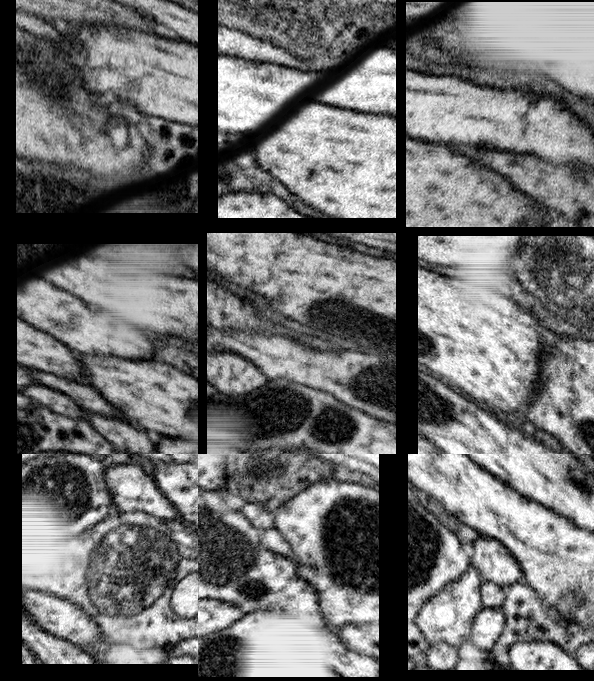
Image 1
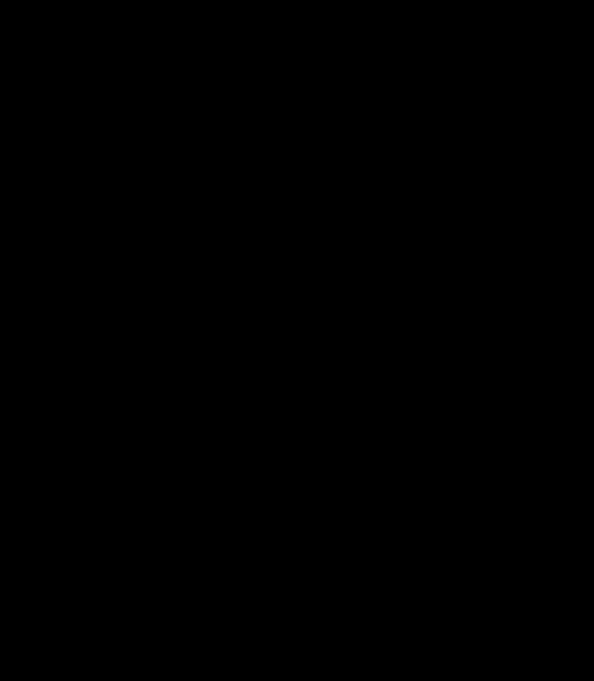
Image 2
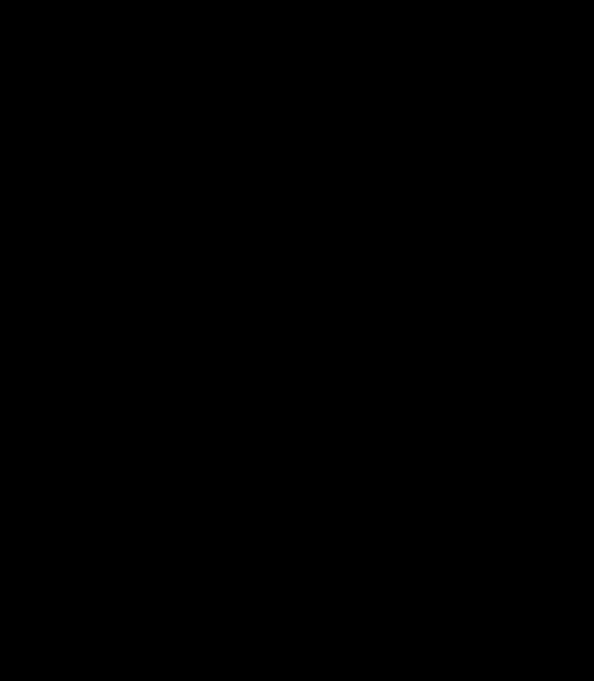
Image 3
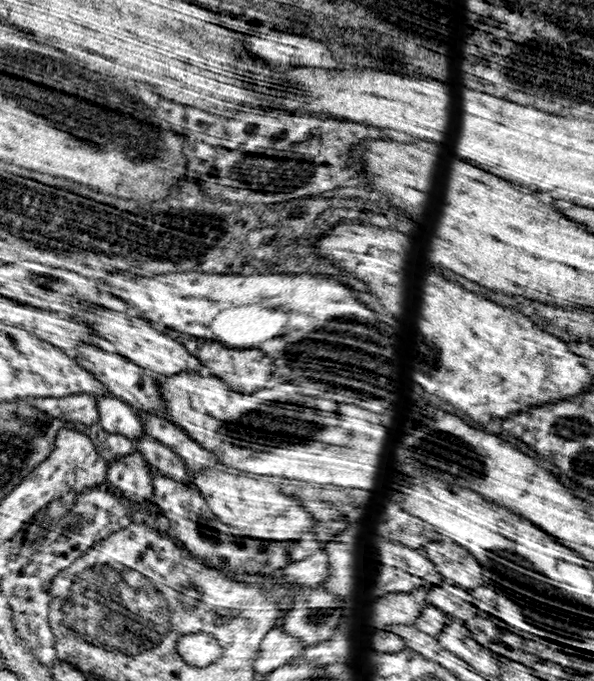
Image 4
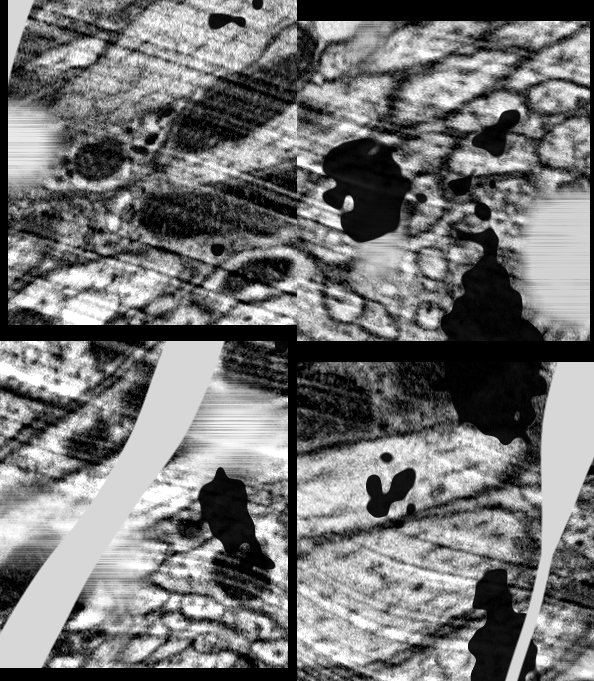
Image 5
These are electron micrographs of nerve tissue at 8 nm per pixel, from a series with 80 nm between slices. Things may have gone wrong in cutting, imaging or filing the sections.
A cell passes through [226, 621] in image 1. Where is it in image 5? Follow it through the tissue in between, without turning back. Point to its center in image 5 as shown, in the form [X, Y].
[377, 322]

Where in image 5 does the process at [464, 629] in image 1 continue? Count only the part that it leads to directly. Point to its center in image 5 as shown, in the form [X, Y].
[197, 607]

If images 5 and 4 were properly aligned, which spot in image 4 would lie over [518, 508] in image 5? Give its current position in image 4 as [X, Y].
[405, 148]

